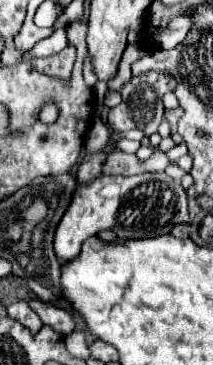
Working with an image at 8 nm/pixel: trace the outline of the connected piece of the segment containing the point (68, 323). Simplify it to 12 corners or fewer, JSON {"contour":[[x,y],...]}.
{"contour":[[30,301],[44,325],[62,335],[76,329],[74,315],[44,301]]}

